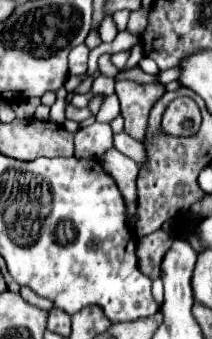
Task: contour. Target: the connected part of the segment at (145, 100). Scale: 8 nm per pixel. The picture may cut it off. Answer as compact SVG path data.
M118 81L116 95L120 99L122 117L124 117L124 131L144 143L146 141L146 125L154 103L166 93L166 85L162 83L148 83L140 85L134 81Z

